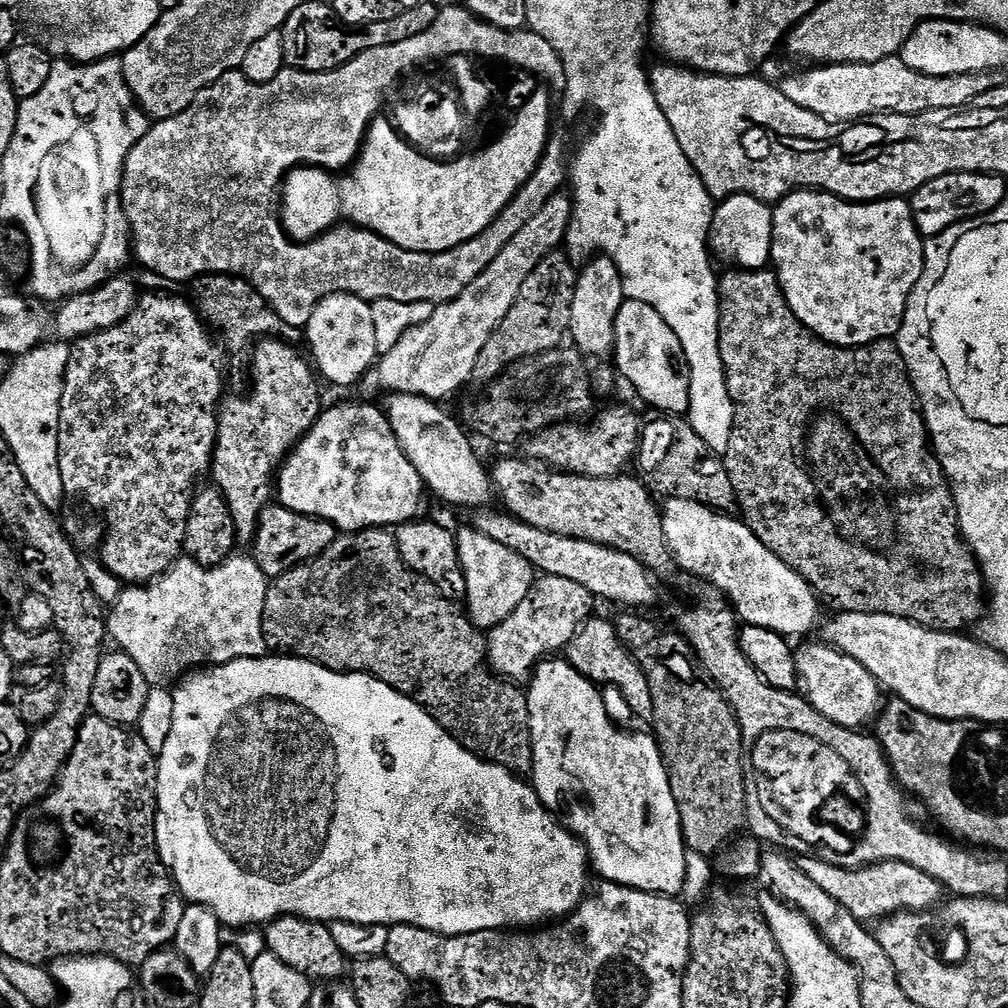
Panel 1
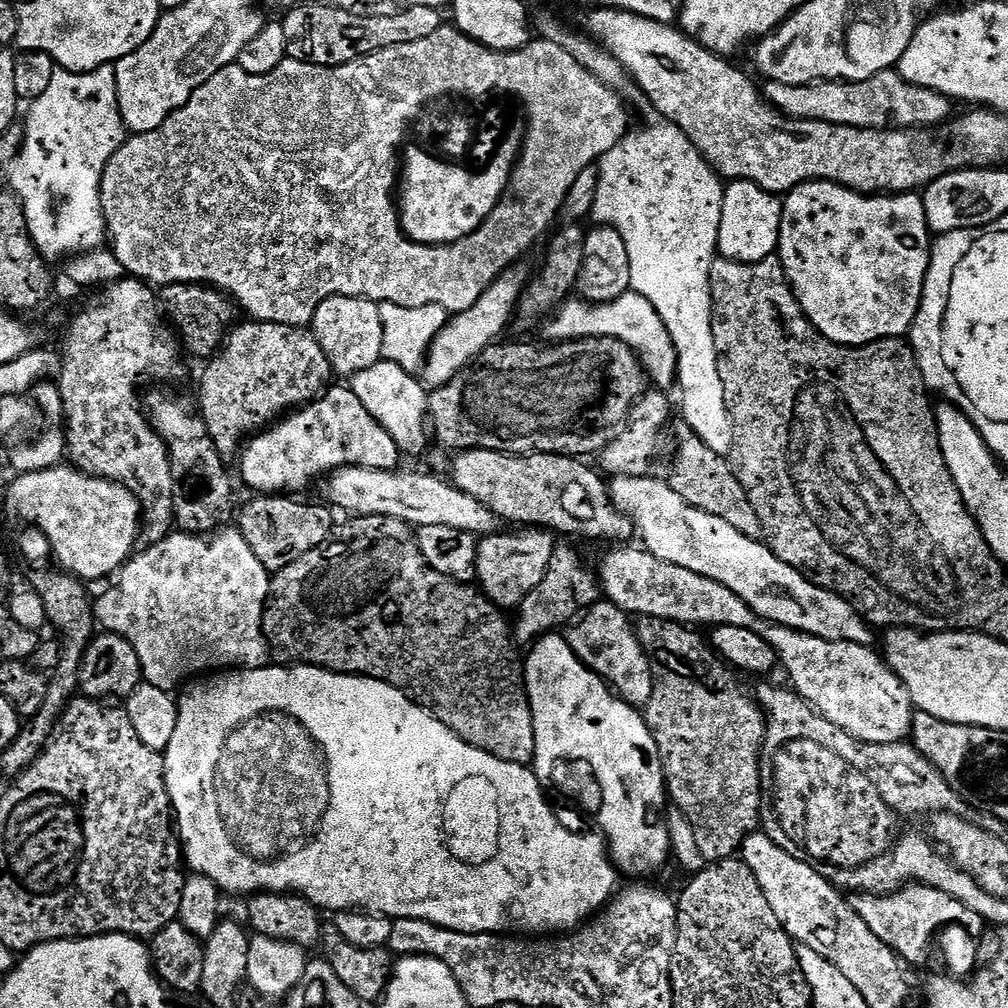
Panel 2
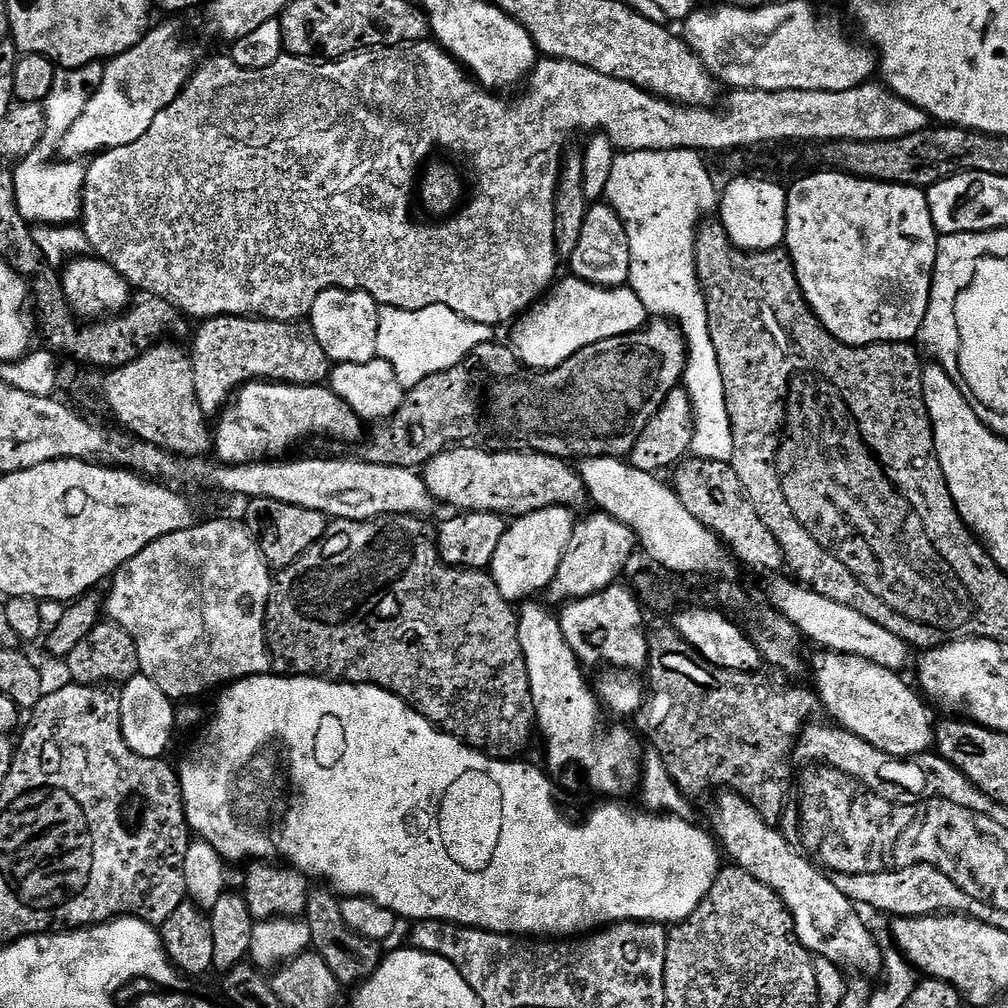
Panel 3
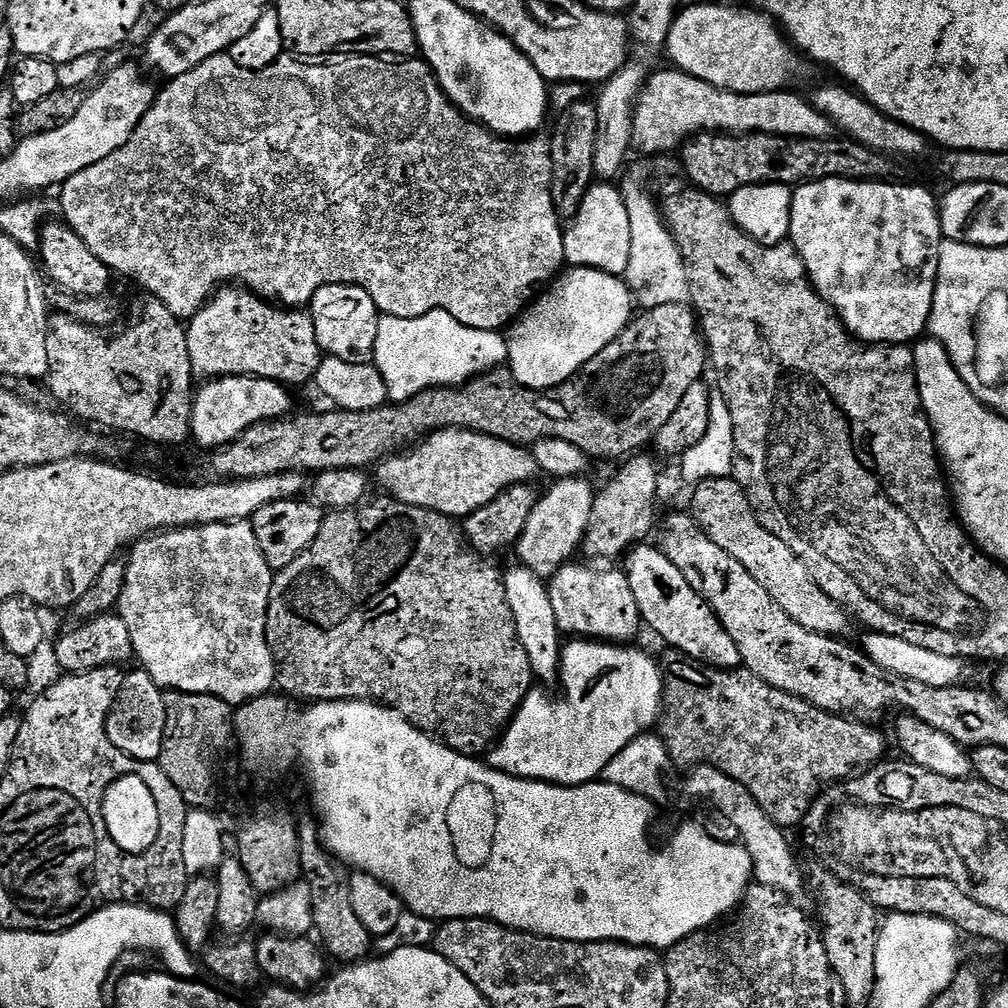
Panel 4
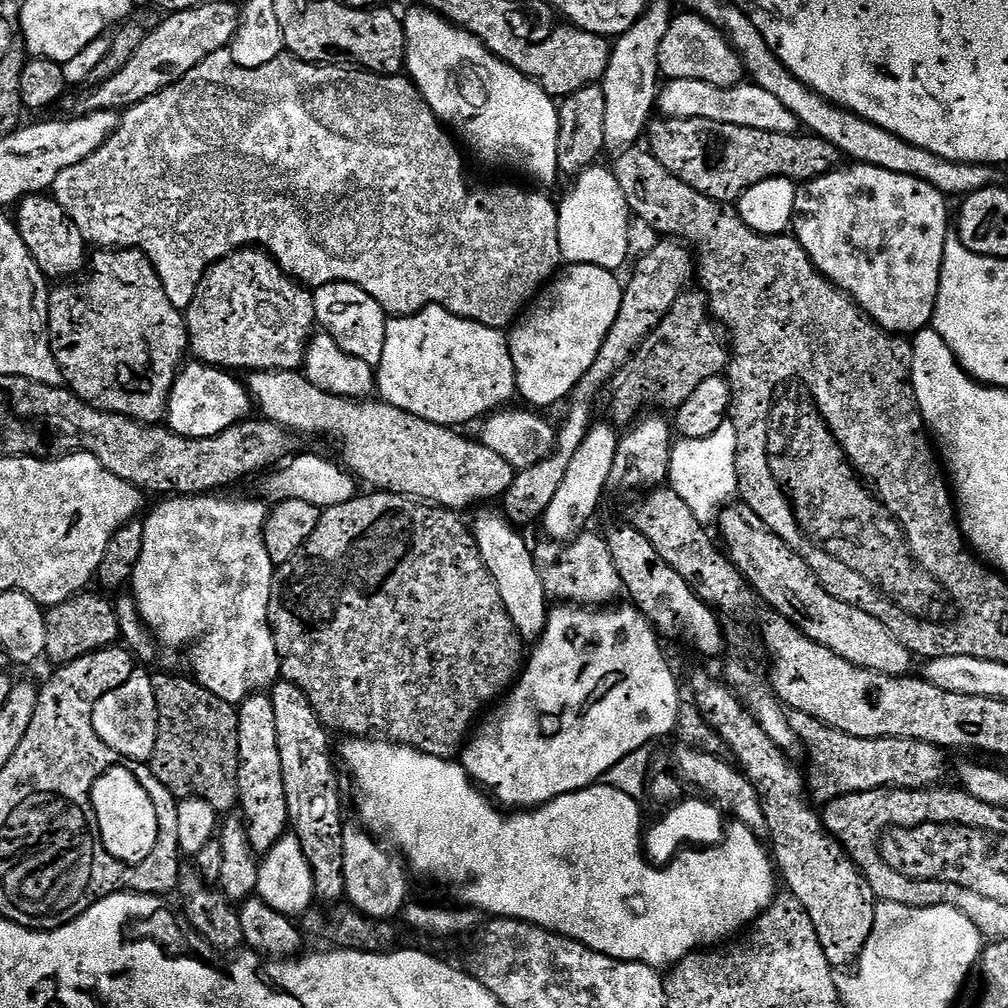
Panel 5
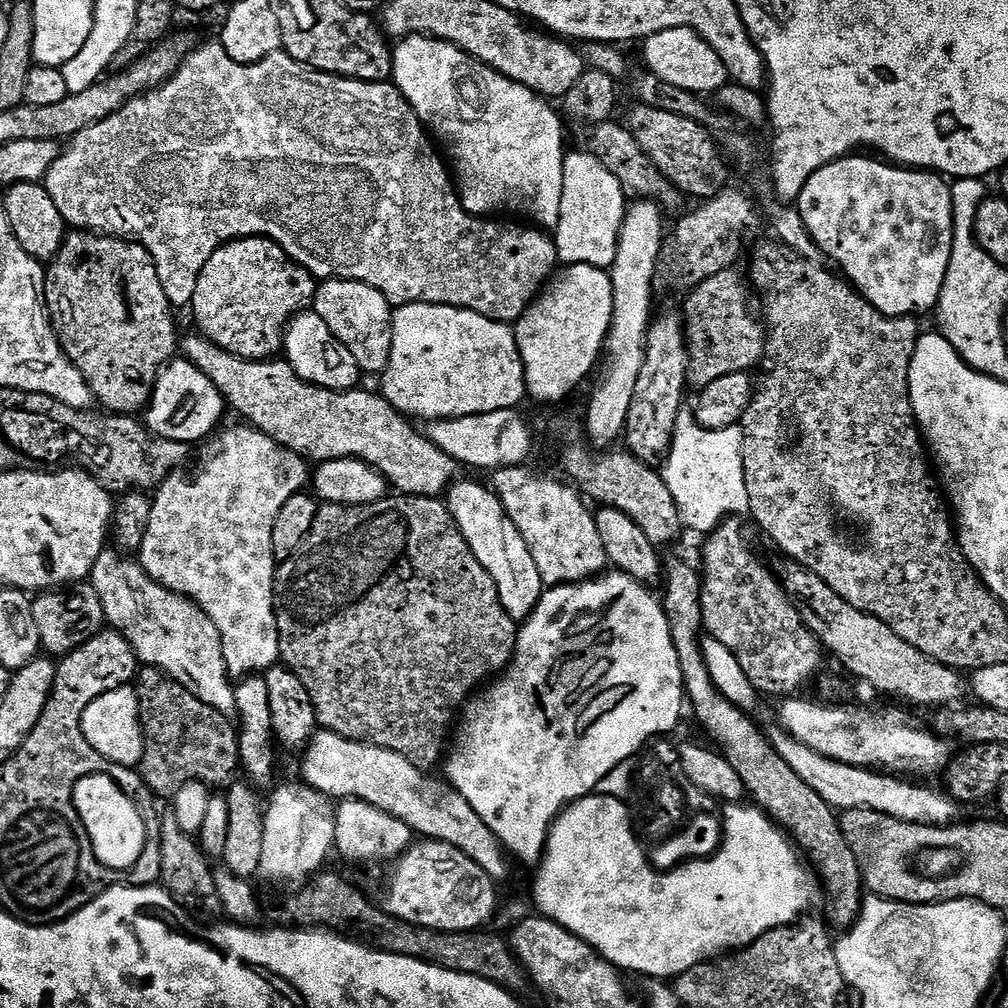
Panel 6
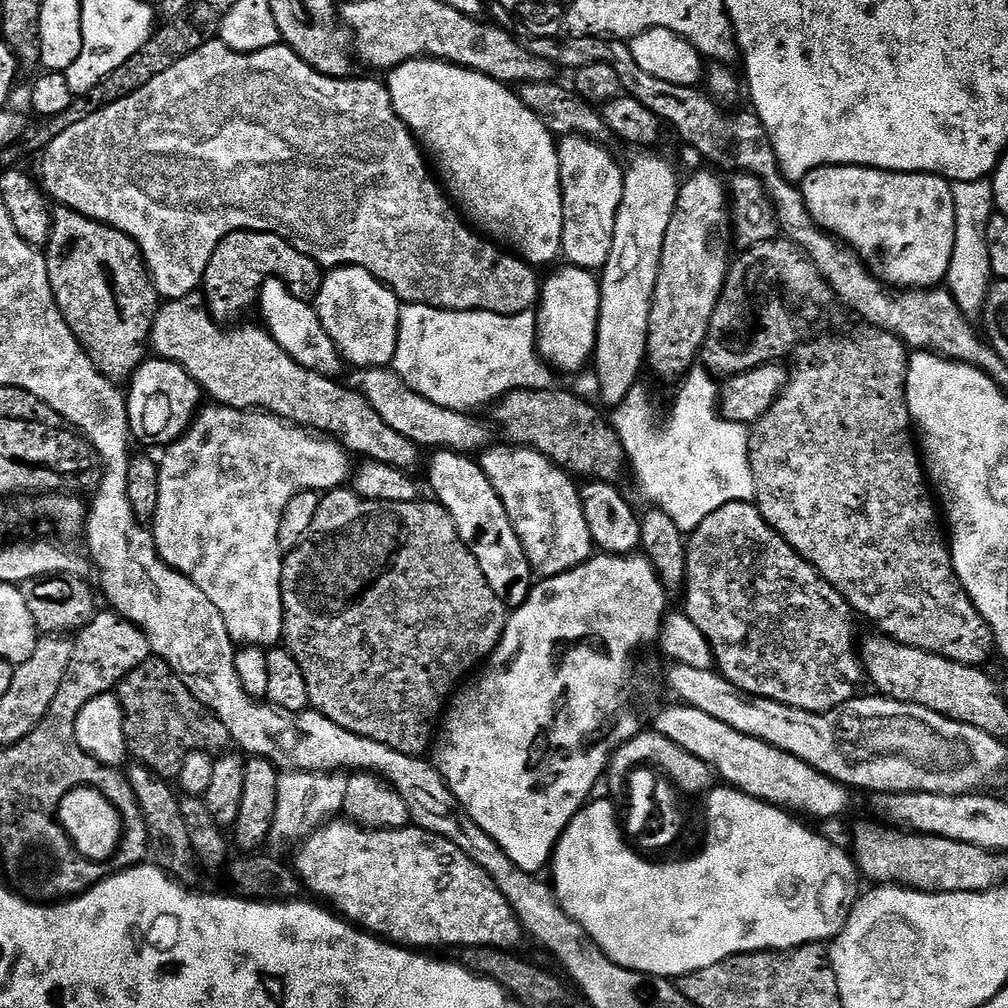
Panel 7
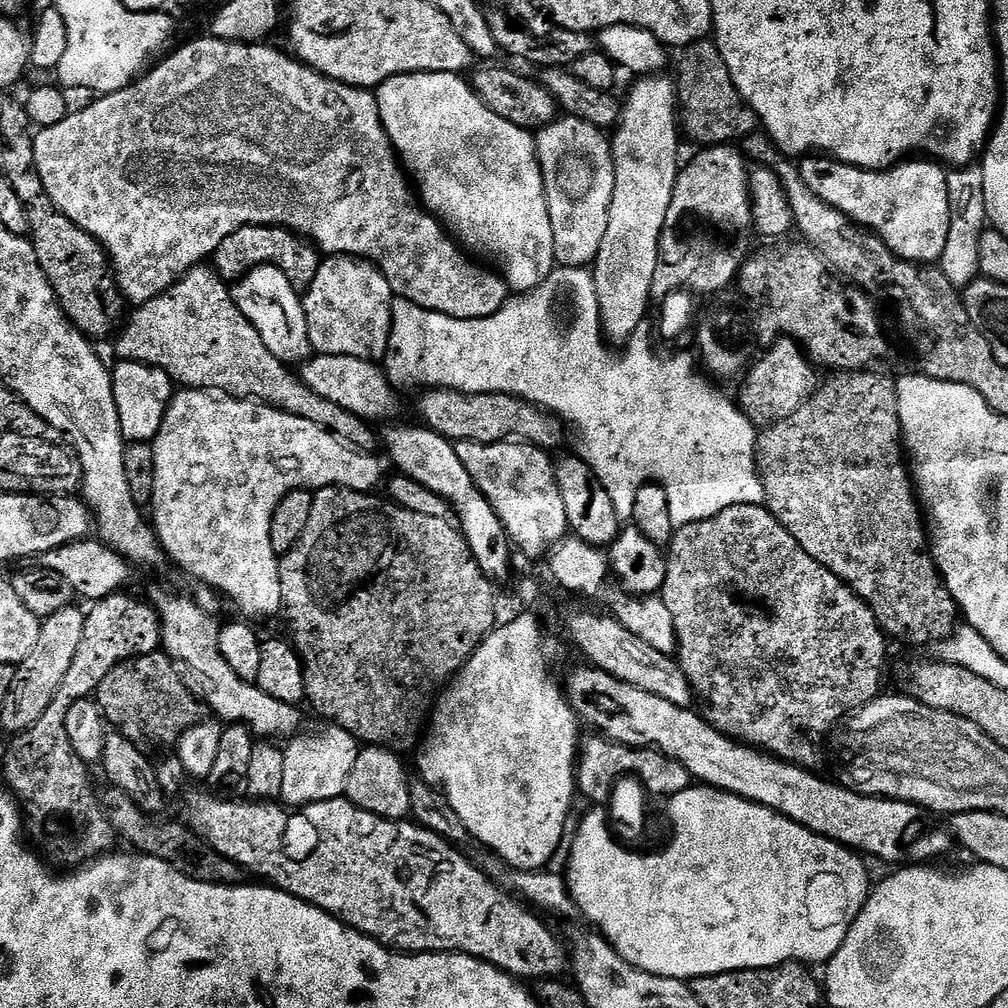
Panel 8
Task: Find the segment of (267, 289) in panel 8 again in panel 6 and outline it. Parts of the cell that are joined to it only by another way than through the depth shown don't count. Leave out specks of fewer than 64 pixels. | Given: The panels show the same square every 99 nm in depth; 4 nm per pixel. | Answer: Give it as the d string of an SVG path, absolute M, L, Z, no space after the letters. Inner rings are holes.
M315 310L300 313L296 316L284 336L283 355L288 364L307 384L316 384L319 388L335 392L350 392L357 387L362 379L362 373L354 354L340 339L322 322Z

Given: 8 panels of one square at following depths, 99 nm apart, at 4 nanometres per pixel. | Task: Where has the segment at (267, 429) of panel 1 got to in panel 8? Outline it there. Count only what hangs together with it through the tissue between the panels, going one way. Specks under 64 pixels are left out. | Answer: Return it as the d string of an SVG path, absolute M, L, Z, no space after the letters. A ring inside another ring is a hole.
M251 224L234 230L234 234L230 234L221 242L214 257L214 267L225 282L235 282L253 268L273 264L282 270L282 274L286 274L286 278L296 287L297 292L303 294L314 282L321 259L321 253L315 244L288 231L287 228L278 228L271 224Z

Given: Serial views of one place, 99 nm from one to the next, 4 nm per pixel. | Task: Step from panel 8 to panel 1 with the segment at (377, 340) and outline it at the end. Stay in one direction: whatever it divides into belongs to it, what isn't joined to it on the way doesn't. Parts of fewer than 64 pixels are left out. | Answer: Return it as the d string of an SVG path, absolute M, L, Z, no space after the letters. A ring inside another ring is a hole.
M349 292L328 296L316 305L314 314L310 314L306 340L307 336L307 351L315 371L340 388L359 385L378 359L372 305L361 296L352 296Z

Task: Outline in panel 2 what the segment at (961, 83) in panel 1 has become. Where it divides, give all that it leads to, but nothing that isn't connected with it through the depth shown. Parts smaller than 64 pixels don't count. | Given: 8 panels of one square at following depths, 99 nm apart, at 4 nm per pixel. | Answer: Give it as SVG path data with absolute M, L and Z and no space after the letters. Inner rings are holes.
M889 70L874 74L862 82L817 82L802 86L765 83L763 99L777 112L794 120L817 120L827 124L841 124L851 128L906 128L909 130L932 130L945 120L953 119L953 101L934 90L914 86L901 78L899 71Z

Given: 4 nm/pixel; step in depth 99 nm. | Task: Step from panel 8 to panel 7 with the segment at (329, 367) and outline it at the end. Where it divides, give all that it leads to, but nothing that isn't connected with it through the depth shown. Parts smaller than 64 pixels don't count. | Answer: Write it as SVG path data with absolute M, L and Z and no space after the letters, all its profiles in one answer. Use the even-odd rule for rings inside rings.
M391 367L362 368L351 373L353 376L346 380L347 387L362 394L366 402L386 422L386 426L398 430L402 438L410 438L424 450L447 450L461 454L479 454L493 443L493 429L487 423L475 420L475 415L467 412L455 412L446 406L438 406L430 402L430 398L422 398ZM488 428L489 429L488 429ZM492 431L492 432L491 432ZM428 448L428 449L427 449Z

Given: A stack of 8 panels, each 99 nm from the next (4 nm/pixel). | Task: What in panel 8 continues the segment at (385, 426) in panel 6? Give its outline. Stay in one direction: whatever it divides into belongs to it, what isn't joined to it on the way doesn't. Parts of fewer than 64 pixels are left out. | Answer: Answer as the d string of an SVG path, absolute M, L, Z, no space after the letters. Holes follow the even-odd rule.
M197 266L190 269L173 288L167 288L161 296L139 305L135 311L132 317L127 317L129 320L128 325L127 320L123 325L124 333L122 328L115 337L120 360L137 360L139 364L161 368L172 381L188 390L211 390L229 398L251 398L271 404L274 408L306 418L319 428L327 428L333 436L339 436L344 443L351 444L357 450L372 450L378 444L378 436L372 433L373 425L369 421L350 414L350 410L342 410L342 406L334 406L334 402L326 402L326 398L310 390L310 386L306 386L289 365L283 364L274 358L274 354L270 354L270 350L266 350L262 334L258 334L246 314L238 310L229 285L216 273L215 267Z

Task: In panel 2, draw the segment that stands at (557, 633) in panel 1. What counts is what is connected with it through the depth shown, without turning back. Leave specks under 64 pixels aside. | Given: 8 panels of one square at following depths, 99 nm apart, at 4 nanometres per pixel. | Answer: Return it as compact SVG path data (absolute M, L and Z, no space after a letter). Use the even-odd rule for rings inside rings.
M557 546L552 552L548 573L526 594L526 598L515 609L514 636L521 645L528 646L533 642L557 631L559 624L567 625L601 599L602 589L598 583L598 576L584 565L584 560L572 548Z

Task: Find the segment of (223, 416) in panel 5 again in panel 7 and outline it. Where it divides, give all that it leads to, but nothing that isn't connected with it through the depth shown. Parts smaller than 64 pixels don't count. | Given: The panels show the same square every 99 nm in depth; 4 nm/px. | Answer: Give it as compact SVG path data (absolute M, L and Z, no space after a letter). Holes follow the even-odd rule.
M148 358L127 381L126 399L131 439L148 439L159 446L167 446L180 439L196 419L196 413L202 404L202 393L194 378L190 378L182 366L169 360Z

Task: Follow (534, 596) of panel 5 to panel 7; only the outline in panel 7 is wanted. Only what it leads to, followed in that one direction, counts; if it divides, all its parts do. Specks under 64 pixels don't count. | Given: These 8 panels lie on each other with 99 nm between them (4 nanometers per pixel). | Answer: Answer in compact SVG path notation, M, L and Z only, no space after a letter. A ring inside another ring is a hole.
M436 450L431 456L432 461L428 464L428 484L436 491L435 499L450 514L450 518L454 518L454 526L462 542L474 554L478 566L482 566L482 574L486 574L486 582L490 582L490 590L494 590L494 594L498 594L498 598L509 609L520 608L532 592L534 573L522 550L522 542L518 542L518 534L514 534L514 526L506 514L506 506L502 506L494 486L490 486L490 478L486 478L479 463L471 455Z

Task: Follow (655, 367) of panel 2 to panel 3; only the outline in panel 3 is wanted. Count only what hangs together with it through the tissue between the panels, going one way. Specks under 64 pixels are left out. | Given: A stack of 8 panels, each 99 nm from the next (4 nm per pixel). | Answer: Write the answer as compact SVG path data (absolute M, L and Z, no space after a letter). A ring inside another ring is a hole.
M561 279L547 293L546 298L529 308L510 328L512 351L526 367L537 372L548 372L551 368L562 366L569 354L590 346L594 338L639 332L650 319L649 312L631 287L599 288L597 284L588 284L585 280L567 279ZM564 308L568 308L568 333L565 336Z

